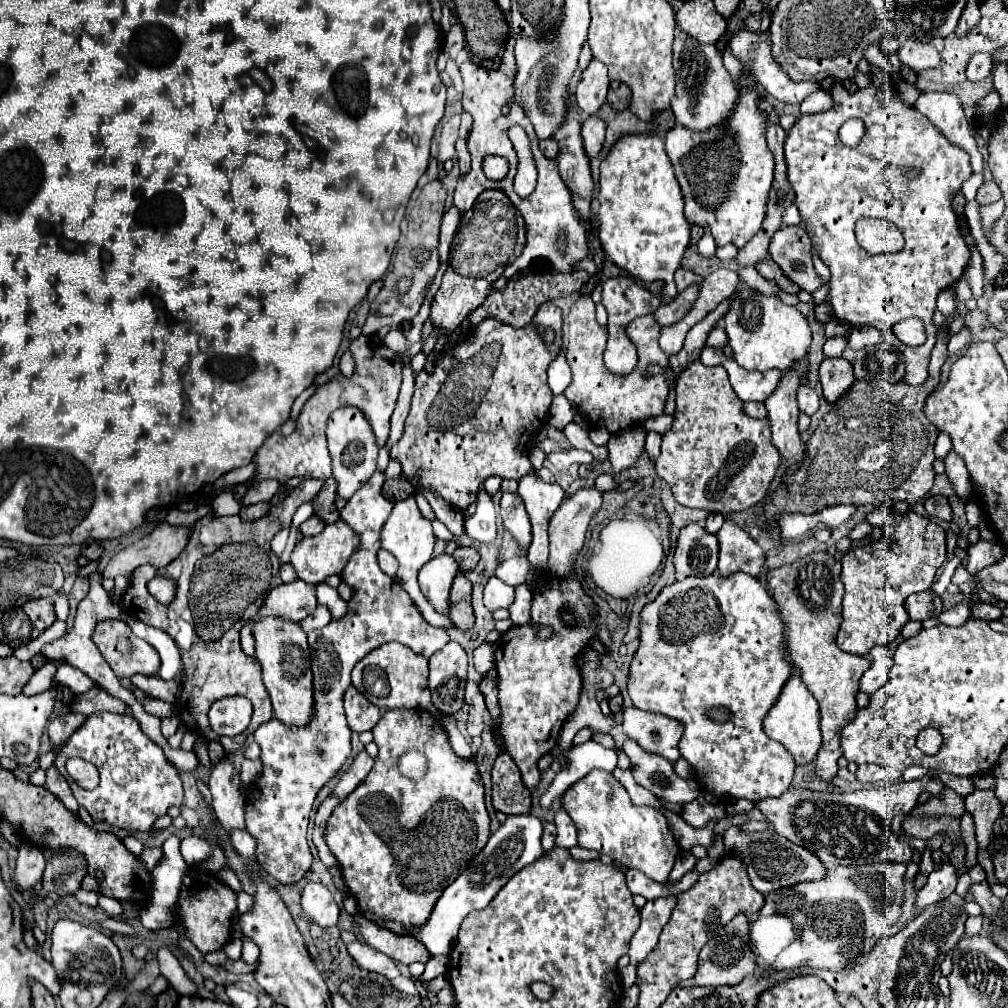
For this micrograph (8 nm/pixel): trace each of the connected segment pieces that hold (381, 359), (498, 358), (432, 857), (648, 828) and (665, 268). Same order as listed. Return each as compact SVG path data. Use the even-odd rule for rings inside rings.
M361 335L351 343L351 355L355 359L355 373L351 377L337 375L329 383L317 387L313 397L305 403L297 419L295 431L289 437L283 437L279 431L275 431L263 443L259 453L253 457L253 463L257 465L257 481L277 479L281 481L281 485L293 485L291 479L309 479L309 477L329 479L331 457L325 441L325 427L333 409L339 409L343 405L353 405L361 409L361 413L365 415L365 421L371 425L375 433L375 443L379 447L387 443L389 419L395 409L399 387L401 387L401 357L385 345L373 349L365 335Z
M551 301L543 303L537 309L535 321L527 327L515 329L511 325L497 321L495 317L487 317L461 343L449 345L449 349L441 353L441 357L435 361L435 371L431 375L421 371L415 379L415 395L409 417L405 421L405 433L399 439L399 443L391 449L391 457L399 459L403 465L403 475L411 477L417 475L417 471L421 471L419 477L423 487L437 491L453 507L465 511L471 503L475 503L477 487L481 487L481 483L489 475L499 475L503 479L521 479L533 473L535 469L529 461L527 441L531 447L535 423L545 425L545 419L549 415L553 393L547 385L547 367L561 349L561 327L561 309ZM539 323L555 329L557 337L553 345L545 345L541 335L535 331L535 325Z
M389 709L373 727L373 735L379 747L375 765L365 781L335 807L327 823L325 839L331 853L341 863L345 885L355 895L361 915L393 933L409 933L427 921L443 889L459 877L459 873L469 865L469 859L473 859L489 839L489 815L483 799L483 781L475 759L463 759L453 751L439 719L429 711ZM409 749L425 753L429 761L425 777L417 781L403 777L397 769L399 757ZM393 789L401 789L399 803L393 801Z
M595 769L577 781L561 801L563 809L577 825L581 847L597 849L603 855L613 857L621 867L639 869L657 883L667 881L681 849L669 829L665 815L653 807L633 805L629 793L613 775Z
M625 135L619 139L609 151L607 159L601 163L601 179L599 179L599 243L605 251L605 257L615 263L619 269L627 271L631 277L639 281L657 281L663 279L665 285L661 298L676 297L677 288L674 273L681 267L681 259L685 249L691 243L691 223L685 219L683 193L675 179L671 161L665 153L663 139L657 135Z

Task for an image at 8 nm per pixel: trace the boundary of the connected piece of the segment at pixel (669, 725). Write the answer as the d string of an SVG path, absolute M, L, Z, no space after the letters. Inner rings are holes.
M629 707L623 711L623 731L635 739L649 753L657 753L671 763L679 755L679 739L683 735L683 723L665 715L651 715L641 709Z

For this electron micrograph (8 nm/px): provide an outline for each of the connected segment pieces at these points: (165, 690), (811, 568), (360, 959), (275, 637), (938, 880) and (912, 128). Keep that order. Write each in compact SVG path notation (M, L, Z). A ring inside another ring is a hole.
M133 675L133 685L149 693L151 697L163 699L163 701L175 701L175 693L179 691L179 683L175 679L165 681L157 675Z
M809 553L789 565L769 569L767 589L779 603L781 617L787 625L787 645L793 663L801 669L801 681L809 693L817 699L821 709L821 733L823 745L817 753L817 775L831 781L837 775L837 759L843 755L841 729L857 715L857 693L859 679L869 669L869 659L859 655L843 653L837 645L837 631L841 627L841 563L829 553Z
M353 941L353 951L351 951L351 955L353 955L353 959L355 959L361 967L365 967L365 969L369 969L369 971L383 973L383 975L389 977L389 979L393 979L393 977L399 975L397 965L395 965L389 957L385 957L383 953L375 951L373 947L369 947L369 945L361 943L361 941Z
M263 617L253 625L255 637L255 657L263 667L263 683L271 695L275 717L289 725L305 725L313 717L313 677L311 661L307 647L307 633L301 629L301 623Z
M943 861L939 869L931 871L927 883L917 893L917 913L925 909L925 905L933 905L933 901L941 901L941 897L949 897L957 885L957 867L951 861Z
M889 81L885 91L877 89L875 83L855 93L849 93L843 85L837 83L833 85L831 91L833 91L835 105L829 111L817 115L801 115L795 127L787 133L785 159L787 159L789 181L797 195L795 205L813 241L813 249L831 269L831 291L827 303L833 307L837 319L853 327L861 327L861 325L877 327L883 333L885 343L897 347L905 355L905 367L907 367L905 381L909 385L921 385L921 381L925 381L927 377L925 365L929 363L929 353L937 341L935 339L937 327L933 325L937 295L941 289L957 283L957 277L961 277L969 261L969 249L959 231L957 215L953 213L951 207L953 195L959 193L963 181L969 179L969 175L973 173L969 155L963 149L949 145L949 141L945 141L941 133L937 133L937 127L931 125L931 121L925 115L905 105L897 95L895 81ZM851 117L859 117L865 123L865 135L861 143L855 147L843 145L837 137L839 127ZM907 167L921 169L921 175L913 181L907 181L905 179ZM863 215L883 217L895 223L905 237L905 247L895 255L871 255L859 249L853 229L857 219ZM909 317L919 317L925 323L927 341L919 347L903 345L893 333L893 325Z

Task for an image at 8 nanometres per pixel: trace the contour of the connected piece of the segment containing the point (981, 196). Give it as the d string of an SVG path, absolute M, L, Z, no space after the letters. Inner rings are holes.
M989 181L979 187L975 199L977 199L977 203L995 203L999 197L1001 197L1001 191L997 189L997 183Z

